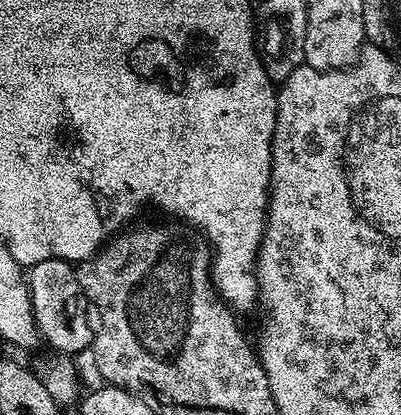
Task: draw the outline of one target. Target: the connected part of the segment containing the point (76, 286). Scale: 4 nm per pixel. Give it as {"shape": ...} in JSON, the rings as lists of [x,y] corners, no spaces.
{"shape":[[[57,257],[42,259],[42,263],[27,270],[26,276],[39,336],[43,340],[45,337],[56,348],[53,350],[60,355],[75,355],[84,349],[92,348],[94,321],[90,316],[89,302],[76,278],[73,262],[63,261]]]}

